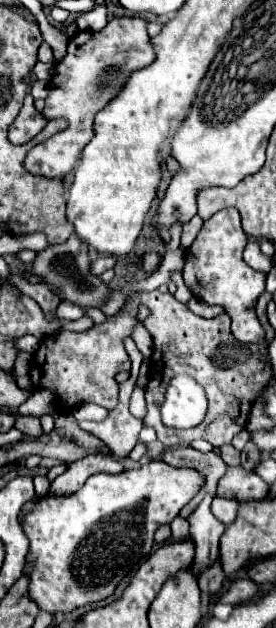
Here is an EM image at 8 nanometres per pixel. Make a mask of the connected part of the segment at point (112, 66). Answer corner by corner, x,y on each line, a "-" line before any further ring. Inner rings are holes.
113,18
99,32
79,32
77,36
73,36
69,40
67,54
65,54
63,62
57,64
55,76
51,78
51,92
49,92
49,98
45,100
45,110
43,110
43,116
47,120
57,118
57,116
67,118
69,120
69,128
59,132
59,134
55,134
55,136
51,136
51,140
43,140
41,144
33,146
29,150
29,154
27,154
25,168
29,172
43,174
43,176
67,176
67,174
71,174
75,164
77,164
77,158
79,158
83,146
87,146
91,142
91,138
93,138
95,114
105,104
109,104
109,100
113,96
117,96
121,92
125,80
129,78
129,74
133,70
149,66
153,60
155,60
155,52
153,52
149,34
147,34
147,22
141,20
141,18

